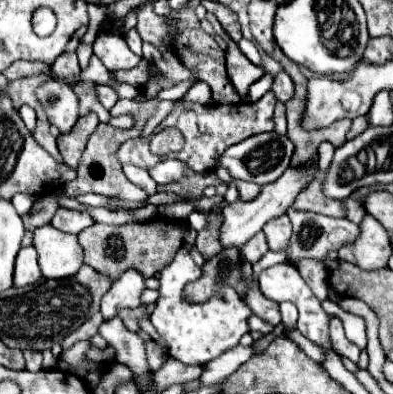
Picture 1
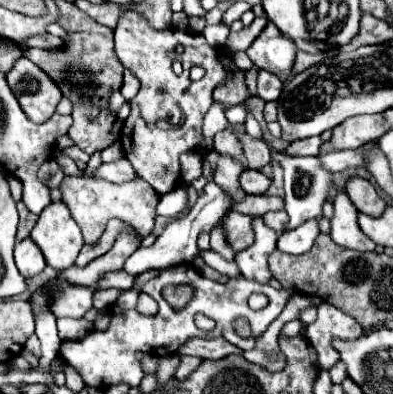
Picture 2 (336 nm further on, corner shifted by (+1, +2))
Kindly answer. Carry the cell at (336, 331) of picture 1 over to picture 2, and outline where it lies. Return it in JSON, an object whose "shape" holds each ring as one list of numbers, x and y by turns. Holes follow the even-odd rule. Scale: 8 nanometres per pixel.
{"shape":[[330,303,318,305,318,317,314,323,306,327,306,339,312,343,312,347,318,351,318,367,322,371,328,371,332,365,338,363,340,355,332,347,332,337,340,339,358,339,364,333,364,329,346,313,336,309]]}

